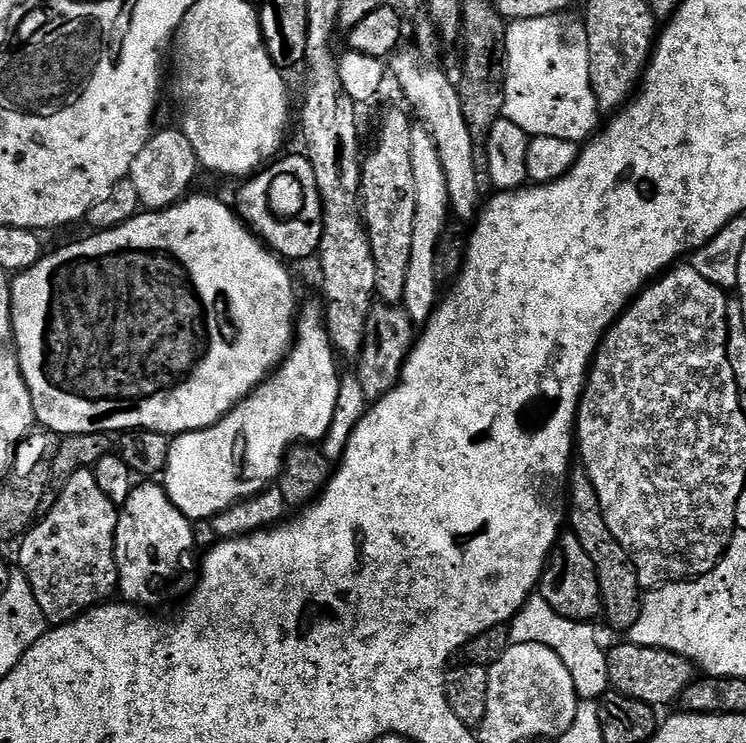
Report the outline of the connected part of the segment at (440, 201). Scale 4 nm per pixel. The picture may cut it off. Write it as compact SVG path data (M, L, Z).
M413 131L410 138L410 158L414 165L416 209L414 210L414 239L410 245L410 267L406 274L406 290L402 307L412 319L413 325L423 326L432 317L432 311L435 310L438 297L442 292L442 285L434 274L434 254L438 250L438 238L442 238L444 229L450 223L450 205L446 170L442 170L442 158L438 158L438 146L427 131Z

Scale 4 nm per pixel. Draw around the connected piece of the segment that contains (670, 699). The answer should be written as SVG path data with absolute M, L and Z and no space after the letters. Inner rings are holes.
M623 642L607 649L608 683L611 691L653 706L675 705L680 695L697 679L698 669L692 661L677 652Z

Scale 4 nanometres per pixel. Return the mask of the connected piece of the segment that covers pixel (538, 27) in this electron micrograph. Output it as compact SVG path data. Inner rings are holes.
M567 15L526 18L509 23L506 34L506 67L504 69L504 115L503 119L522 126L529 136L566 138L566 142L583 145L596 135L602 124L602 113L594 86L590 86L590 50L588 31L583 23L567 20Z

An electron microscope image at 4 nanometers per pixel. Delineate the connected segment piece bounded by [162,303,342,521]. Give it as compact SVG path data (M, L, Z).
M308 304L305 308L303 305L294 325L292 346L287 356L280 361L279 368L263 384L258 385L254 392L239 404L235 404L214 426L197 432L184 432L171 441L162 483L170 502L174 502L178 510L182 510L186 519L211 520L239 500L250 499L279 477L289 448L301 442L323 441L326 430L330 430L334 406L338 406L342 372L341 369L336 369L336 360L338 361L338 353L328 337L321 305Z

